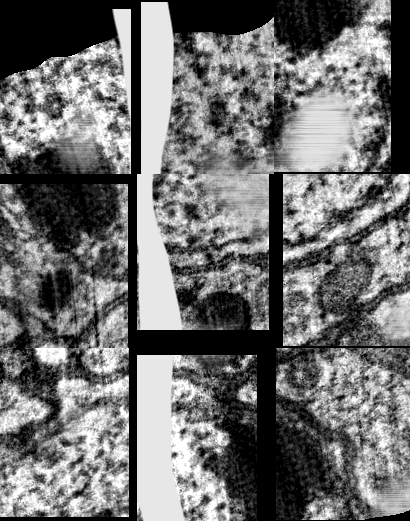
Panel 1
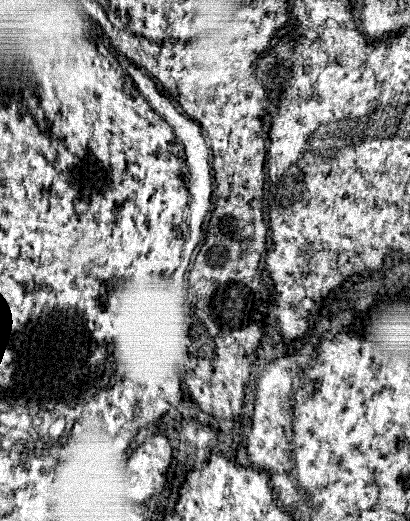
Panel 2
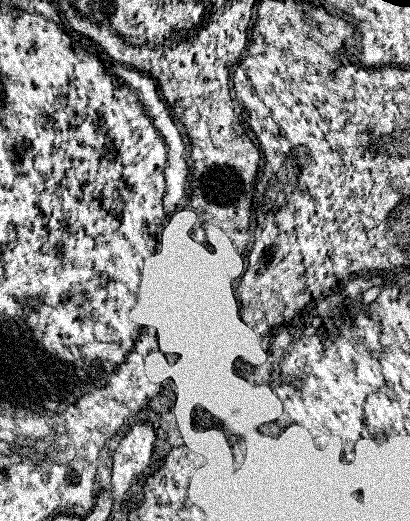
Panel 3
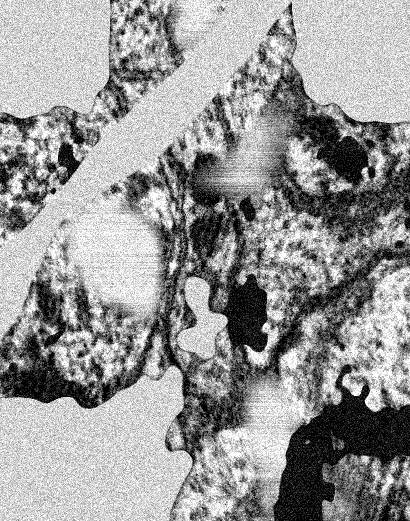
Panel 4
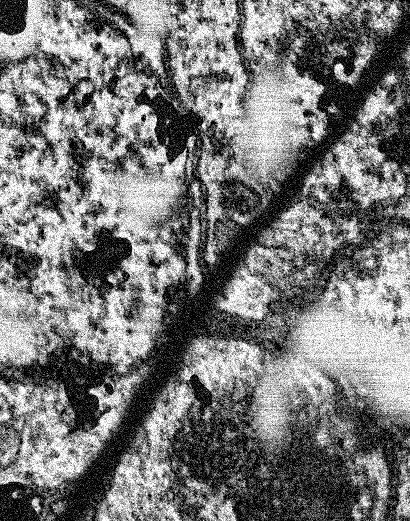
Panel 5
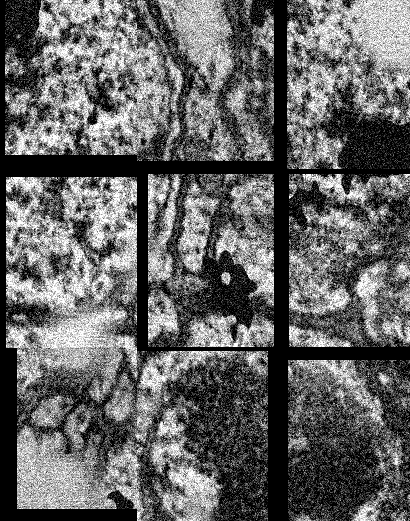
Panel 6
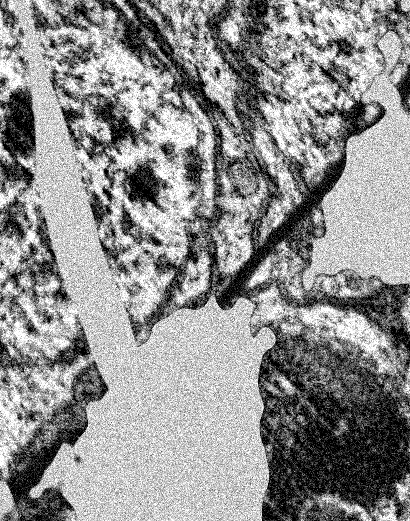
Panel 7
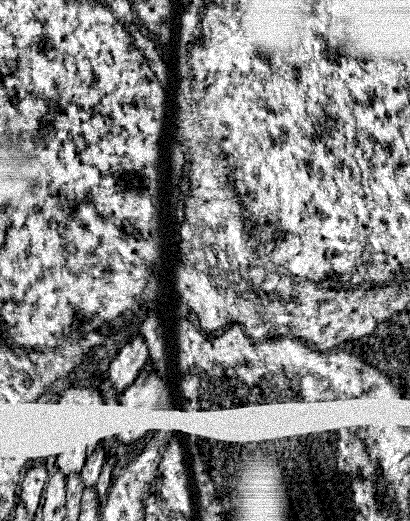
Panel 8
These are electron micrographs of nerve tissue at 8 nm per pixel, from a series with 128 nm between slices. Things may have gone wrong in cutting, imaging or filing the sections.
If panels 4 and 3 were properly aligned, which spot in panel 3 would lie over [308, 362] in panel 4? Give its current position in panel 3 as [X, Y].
[283, 376]

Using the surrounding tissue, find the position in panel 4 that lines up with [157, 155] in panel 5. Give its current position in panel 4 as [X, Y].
[135, 195]

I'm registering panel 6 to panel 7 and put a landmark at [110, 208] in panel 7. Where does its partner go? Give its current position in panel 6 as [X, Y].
[75, 183]

